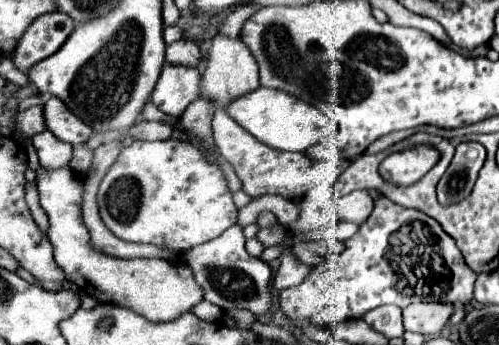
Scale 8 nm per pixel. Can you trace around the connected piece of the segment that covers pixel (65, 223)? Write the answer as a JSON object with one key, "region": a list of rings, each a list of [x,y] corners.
{"region":[[[59,168],[45,172],[37,170],[37,190],[41,208],[49,216],[49,242],[53,244],[53,258],[67,274],[67,280],[75,282],[97,302],[113,302],[135,310],[153,322],[175,320],[179,314],[191,310],[203,300],[201,288],[187,266],[171,266],[163,258],[133,258],[121,260],[105,256],[89,248],[89,232],[81,220],[81,192],[83,182],[75,178],[73,170]]]}

